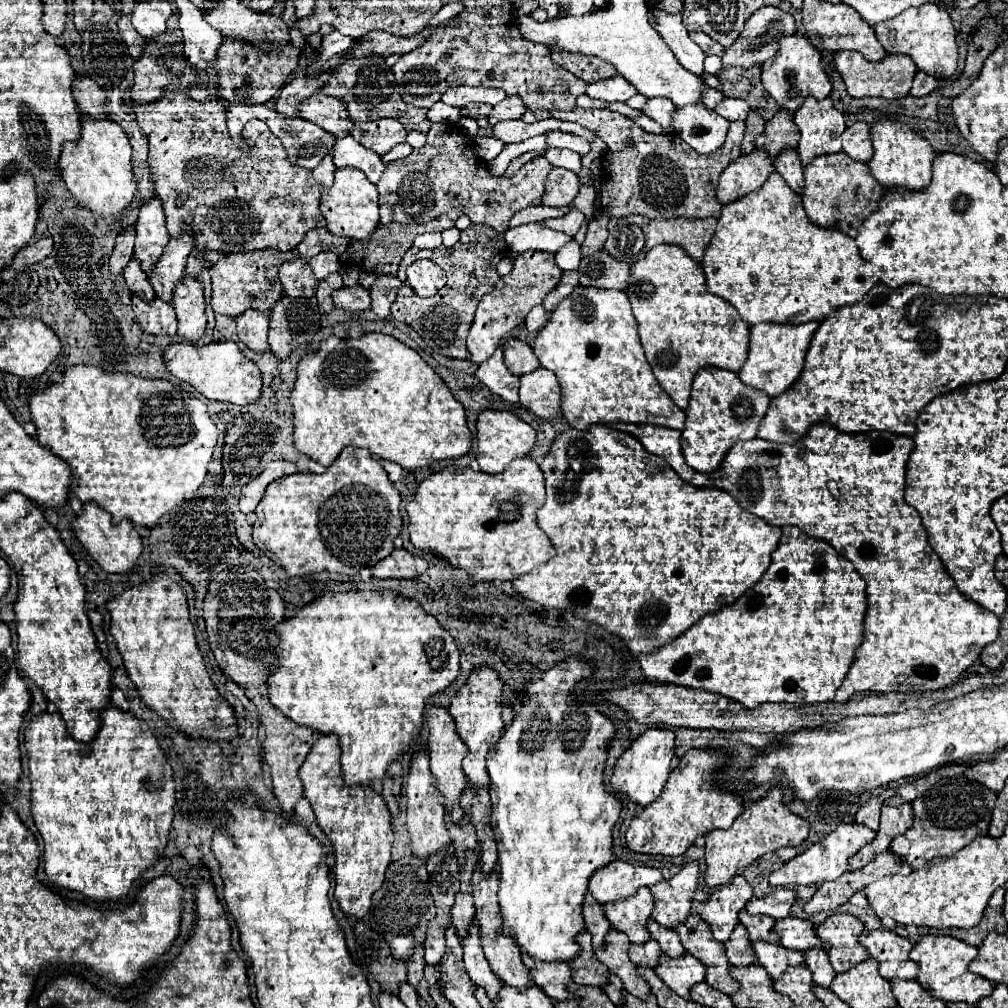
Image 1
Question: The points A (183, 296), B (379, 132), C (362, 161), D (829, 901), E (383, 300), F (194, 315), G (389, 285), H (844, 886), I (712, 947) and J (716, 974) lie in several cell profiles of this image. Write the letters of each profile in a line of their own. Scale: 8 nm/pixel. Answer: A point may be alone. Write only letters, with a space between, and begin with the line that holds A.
A F
B
C
D H
E G
I J

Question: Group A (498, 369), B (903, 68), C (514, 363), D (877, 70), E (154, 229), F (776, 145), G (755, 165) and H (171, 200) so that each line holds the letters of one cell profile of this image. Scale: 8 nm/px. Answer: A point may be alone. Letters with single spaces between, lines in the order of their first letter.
A
B D
C
E
F
G
H

